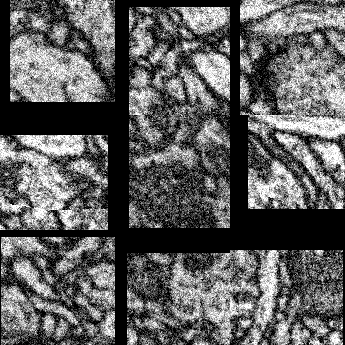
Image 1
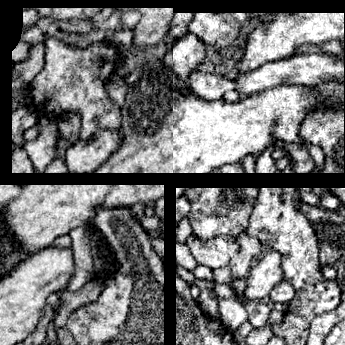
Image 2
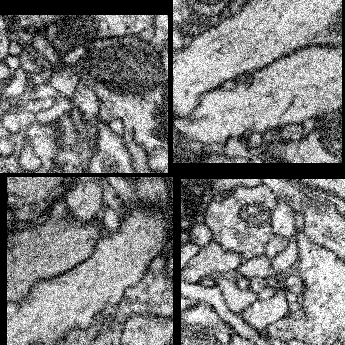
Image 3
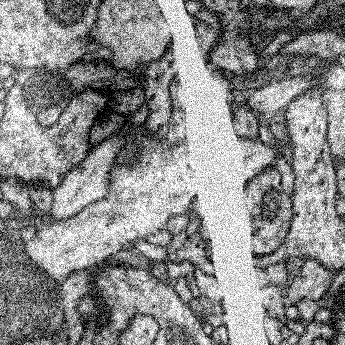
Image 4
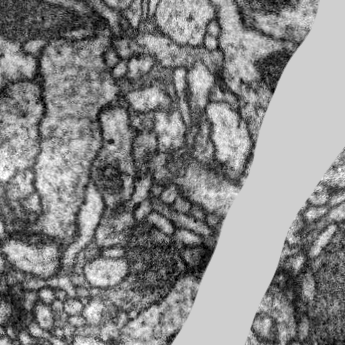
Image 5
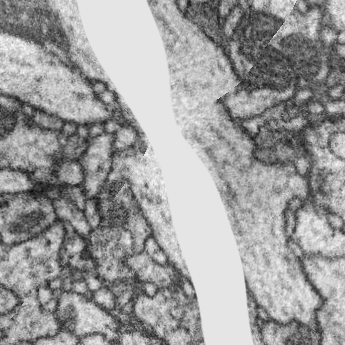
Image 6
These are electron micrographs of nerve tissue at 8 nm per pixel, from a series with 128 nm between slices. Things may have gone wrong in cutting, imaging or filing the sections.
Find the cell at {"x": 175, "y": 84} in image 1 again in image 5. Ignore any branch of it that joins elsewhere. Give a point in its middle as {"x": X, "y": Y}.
{"x": 138, "y": 67}

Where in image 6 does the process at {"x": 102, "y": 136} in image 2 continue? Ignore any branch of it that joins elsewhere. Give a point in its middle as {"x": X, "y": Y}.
{"x": 312, "y": 232}

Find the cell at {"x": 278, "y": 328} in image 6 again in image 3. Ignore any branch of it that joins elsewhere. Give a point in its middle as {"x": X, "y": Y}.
{"x": 77, "y": 342}

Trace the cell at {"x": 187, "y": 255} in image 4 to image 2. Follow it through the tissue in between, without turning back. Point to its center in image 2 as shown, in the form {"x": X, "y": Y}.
{"x": 274, "y": 219}

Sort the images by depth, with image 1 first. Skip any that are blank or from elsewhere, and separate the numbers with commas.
1, 5, 4, 2, 3, 6

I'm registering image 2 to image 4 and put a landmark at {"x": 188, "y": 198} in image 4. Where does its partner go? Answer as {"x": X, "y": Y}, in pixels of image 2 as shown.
{"x": 193, "y": 165}

